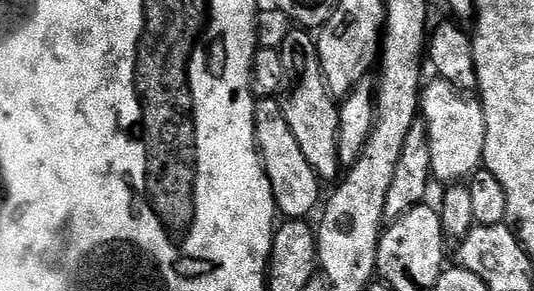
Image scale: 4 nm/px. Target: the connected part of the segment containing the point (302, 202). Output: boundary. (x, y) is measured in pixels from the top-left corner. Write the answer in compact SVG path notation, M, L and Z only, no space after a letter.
M275 98L259 100L256 105L255 122L256 149L260 153L261 163L264 164L264 173L270 183L277 212L285 220L308 217L312 210L317 210L321 202L322 180L310 165L310 161L302 157L302 149L298 146L298 141L294 141L294 133L290 133L286 117L282 117L280 103Z

